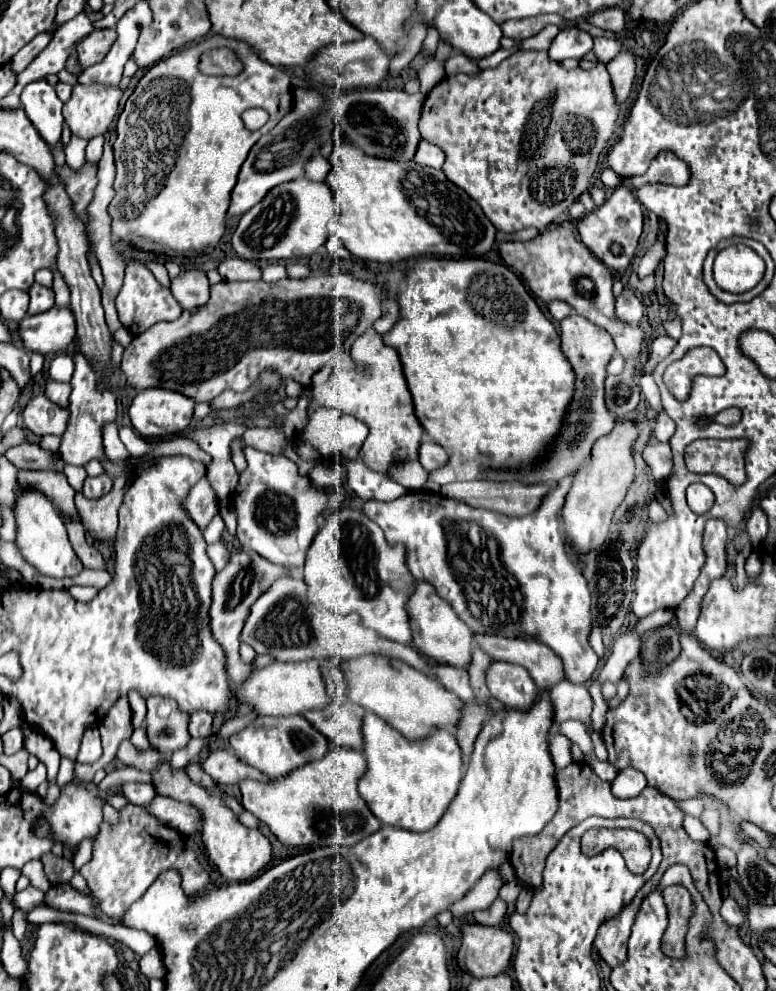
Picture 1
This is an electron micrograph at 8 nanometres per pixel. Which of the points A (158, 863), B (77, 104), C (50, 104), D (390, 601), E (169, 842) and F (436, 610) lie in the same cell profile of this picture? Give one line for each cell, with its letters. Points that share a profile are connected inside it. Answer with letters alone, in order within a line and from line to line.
A E
B
C
D
F

